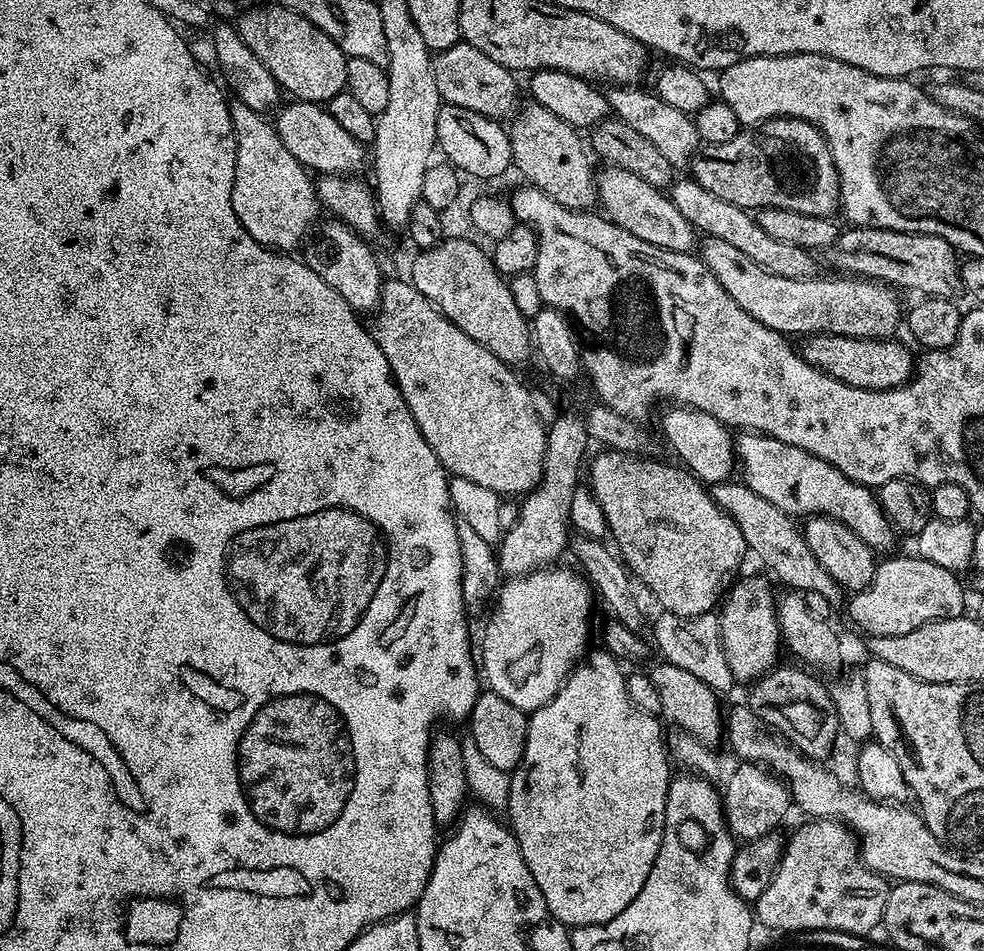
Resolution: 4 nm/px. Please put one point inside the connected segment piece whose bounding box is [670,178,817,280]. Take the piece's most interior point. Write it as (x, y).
(706, 212)

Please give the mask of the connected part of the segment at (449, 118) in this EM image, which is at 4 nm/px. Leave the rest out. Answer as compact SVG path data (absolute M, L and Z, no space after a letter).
M441 103L436 143L439 155L444 155L441 157L465 177L477 176L480 180L492 180L502 175L507 168L513 167L507 127L499 120L492 120L474 110L466 110L466 106Z

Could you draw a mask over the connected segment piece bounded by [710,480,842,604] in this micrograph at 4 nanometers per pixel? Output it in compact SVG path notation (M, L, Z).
M740 480L715 484L710 491L716 504L733 518L735 524L742 530L745 547L751 555L753 552L784 584L783 587L802 594L806 592L823 594L833 604L839 603L840 595L842 595L840 585L831 578L830 574L827 574L826 570L822 570L821 563L810 552L803 531L793 517L778 510L760 494L755 494L754 490L750 490Z

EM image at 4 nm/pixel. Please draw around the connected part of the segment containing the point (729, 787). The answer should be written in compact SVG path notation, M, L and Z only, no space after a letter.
M758 764L735 765L737 768L728 776L724 788L722 784L722 799L724 801L724 817L728 823L728 829L732 831L737 841L747 842L757 840L767 832L775 831L784 820L788 807L793 807L794 801L787 784L772 771L762 768Z

